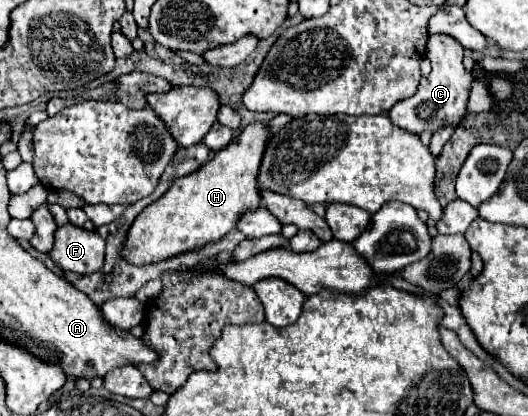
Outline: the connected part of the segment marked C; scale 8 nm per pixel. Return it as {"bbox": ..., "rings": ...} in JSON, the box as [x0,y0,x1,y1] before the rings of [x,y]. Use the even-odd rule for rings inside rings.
{"bbox":[388,34,474,136],"rings":[[[446,34],[430,36],[426,46],[426,58],[432,62],[432,72],[420,80],[418,92],[412,98],[394,104],[394,108],[388,112],[392,124],[416,136],[420,136],[422,132],[436,132],[442,126],[460,124],[468,112],[468,96],[474,82],[472,72],[468,72],[462,64],[462,54],[464,54],[462,44],[458,44],[452,36]]]}

